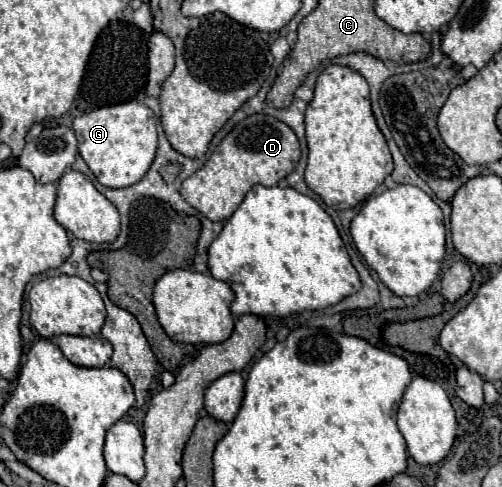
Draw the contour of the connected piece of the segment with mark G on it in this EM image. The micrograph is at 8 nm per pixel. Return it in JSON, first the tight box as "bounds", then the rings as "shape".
{"bounds":[72,101,158,189],"shape":[[[128,101],[120,105],[100,107],[76,117],[72,129],[76,133],[78,151],[82,159],[96,175],[98,183],[104,187],[114,189],[130,187],[138,183],[152,165],[158,135],[156,135],[156,117],[146,105]]]}

